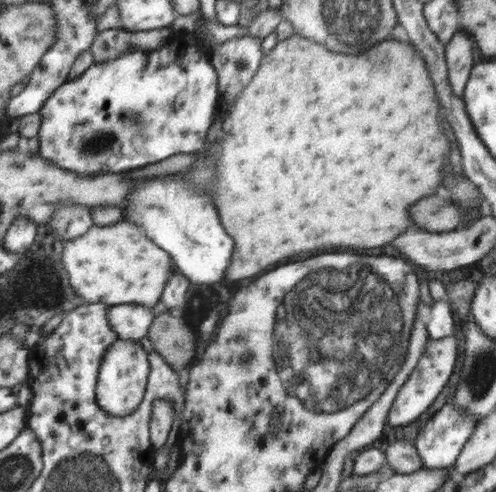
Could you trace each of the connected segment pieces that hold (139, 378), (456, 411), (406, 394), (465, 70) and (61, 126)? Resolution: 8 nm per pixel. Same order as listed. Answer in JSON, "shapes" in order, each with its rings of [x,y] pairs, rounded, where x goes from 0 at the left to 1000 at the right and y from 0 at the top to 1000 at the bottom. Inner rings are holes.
{"shapes":[[[[236,691],[228,699],[202,744],[196,778],[196,821],[228,846],[260,846],[280,829],[298,797],[298,772],[306,752],[300,715],[282,693]]],[[[901,817],[889,833],[881,833],[873,841],[869,854],[847,872],[837,890],[835,909],[851,949],[865,953],[909,949],[913,939],[919,939],[919,931],[927,927],[927,917],[942,902],[944,890],[952,886],[960,862],[962,854],[950,841],[942,841],[933,829],[921,829],[909,817]]],[[[913,679],[887,689],[865,689],[859,693],[853,715],[837,748],[821,764],[817,778],[804,789],[784,829],[778,852],[784,866],[817,866],[833,858],[845,841],[853,841],[861,827],[873,817],[903,774],[913,756],[917,736],[917,683]]],[[[925,57],[895,91],[901,163],[909,175],[909,187],[921,197],[931,195],[940,163],[954,136],[950,83],[946,69]]],[[[345,85],[325,102],[260,104],[236,120],[188,126],[171,146],[123,173],[91,207],[81,226],[85,258],[75,313],[113,341],[181,362],[240,356],[337,325],[353,313],[397,313],[413,297],[417,268],[450,199],[442,150],[413,100],[417,96],[405,89],[405,106],[397,93],[393,102],[389,93],[373,102],[365,89]]]]}

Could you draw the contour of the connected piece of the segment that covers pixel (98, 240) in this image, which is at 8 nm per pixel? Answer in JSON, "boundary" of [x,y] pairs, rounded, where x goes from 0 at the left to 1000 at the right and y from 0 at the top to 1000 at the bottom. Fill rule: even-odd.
{"boundary":[[[240,447],[228,459],[188,459],[179,476],[135,492],[127,541],[155,598],[179,616],[224,622],[272,616],[323,628],[351,530],[345,516],[304,492],[294,474],[260,447]]]}

